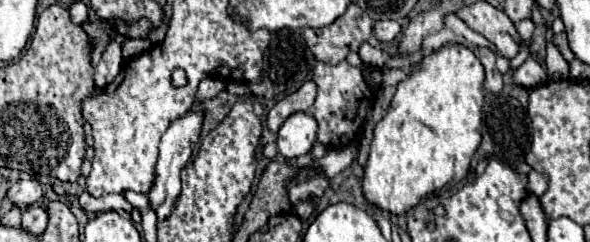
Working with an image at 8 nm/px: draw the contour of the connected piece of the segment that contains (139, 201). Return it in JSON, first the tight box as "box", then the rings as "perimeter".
{"box":[122,191,149,211],"perimeter":[[[126,191],[122,193],[126,200],[134,207],[141,211],[149,208],[149,200],[146,194]]]}

